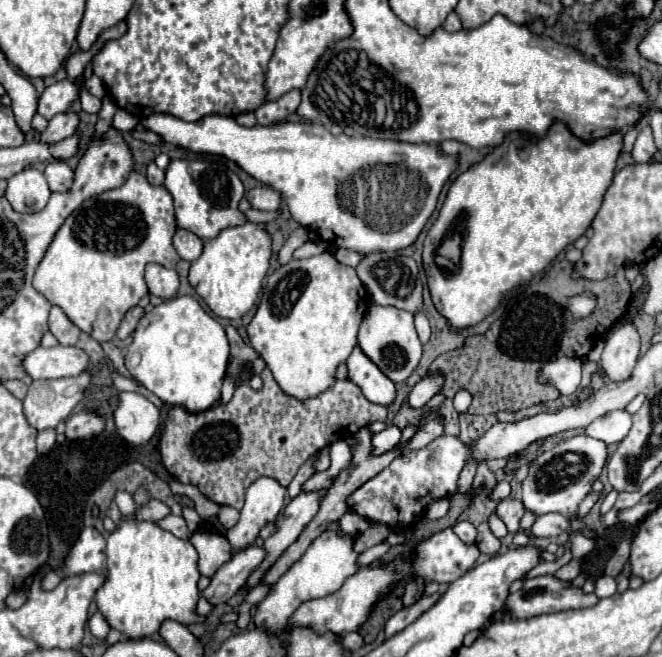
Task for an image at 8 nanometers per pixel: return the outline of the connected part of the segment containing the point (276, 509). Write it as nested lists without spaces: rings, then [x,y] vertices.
[[[260,477],[246,491],[246,503],[240,511],[240,521],[226,533],[234,551],[244,551],[256,539],[266,523],[272,523],[284,505],[286,489],[274,479]]]

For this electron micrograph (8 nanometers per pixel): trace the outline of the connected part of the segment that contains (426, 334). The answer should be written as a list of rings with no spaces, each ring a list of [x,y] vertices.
[[[420,311],[414,315],[414,321],[416,321],[416,331],[418,331],[418,337],[422,343],[428,343],[430,339],[430,323],[426,319],[426,315]]]

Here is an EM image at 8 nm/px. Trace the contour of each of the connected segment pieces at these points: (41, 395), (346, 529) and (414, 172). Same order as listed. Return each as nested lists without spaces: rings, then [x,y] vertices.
[[[86,371],[80,377],[72,379],[48,379],[32,381],[28,395],[22,401],[24,417],[30,427],[38,433],[46,429],[56,429],[62,419],[68,419],[70,413],[80,403],[84,387],[92,381],[92,375]]]
[[[348,511],[348,513],[340,519],[338,531],[340,531],[340,533],[348,533],[348,535],[352,535],[352,537],[358,537],[358,535],[364,533],[368,527],[370,527],[370,521],[368,521],[366,517],[362,517],[362,515],[354,513],[354,511]]]
[[[156,113],[142,119],[142,125],[144,129],[160,135],[166,145],[172,143],[192,153],[222,155],[238,163],[256,181],[278,189],[284,195],[292,217],[300,225],[308,227],[334,247],[346,247],[364,255],[374,251],[400,251],[412,245],[436,209],[442,185],[456,169],[456,159],[442,155],[438,145],[412,145],[390,139],[332,135],[320,123],[286,121],[270,127],[242,127],[234,121],[234,117],[224,115],[208,115],[196,123],[184,123],[172,115]]]

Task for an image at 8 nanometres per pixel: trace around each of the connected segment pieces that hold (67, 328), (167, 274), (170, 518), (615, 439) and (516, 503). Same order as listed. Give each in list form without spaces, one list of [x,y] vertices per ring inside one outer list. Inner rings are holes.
[[[52,307],[50,311],[50,333],[58,339],[60,345],[76,345],[80,329],[64,315],[60,307]]]
[[[150,263],[146,267],[146,285],[150,295],[156,295],[160,299],[172,299],[178,291],[178,273],[174,269],[166,269],[162,265]]]
[[[166,515],[164,519],[160,519],[160,521],[156,521],[156,525],[158,527],[162,527],[162,529],[166,529],[166,531],[170,531],[172,535],[176,535],[176,537],[180,537],[180,539],[190,539],[190,529],[188,529],[188,525],[186,525],[186,521],[182,519],[182,517],[178,517],[178,515]]]
[[[610,411],[608,415],[598,417],[586,427],[586,435],[604,441],[606,445],[620,443],[632,427],[632,419],[626,411]]]
[[[504,499],[504,501],[500,501],[496,513],[502,517],[508,531],[516,533],[516,531],[520,531],[520,519],[524,517],[526,507],[520,499]]]

